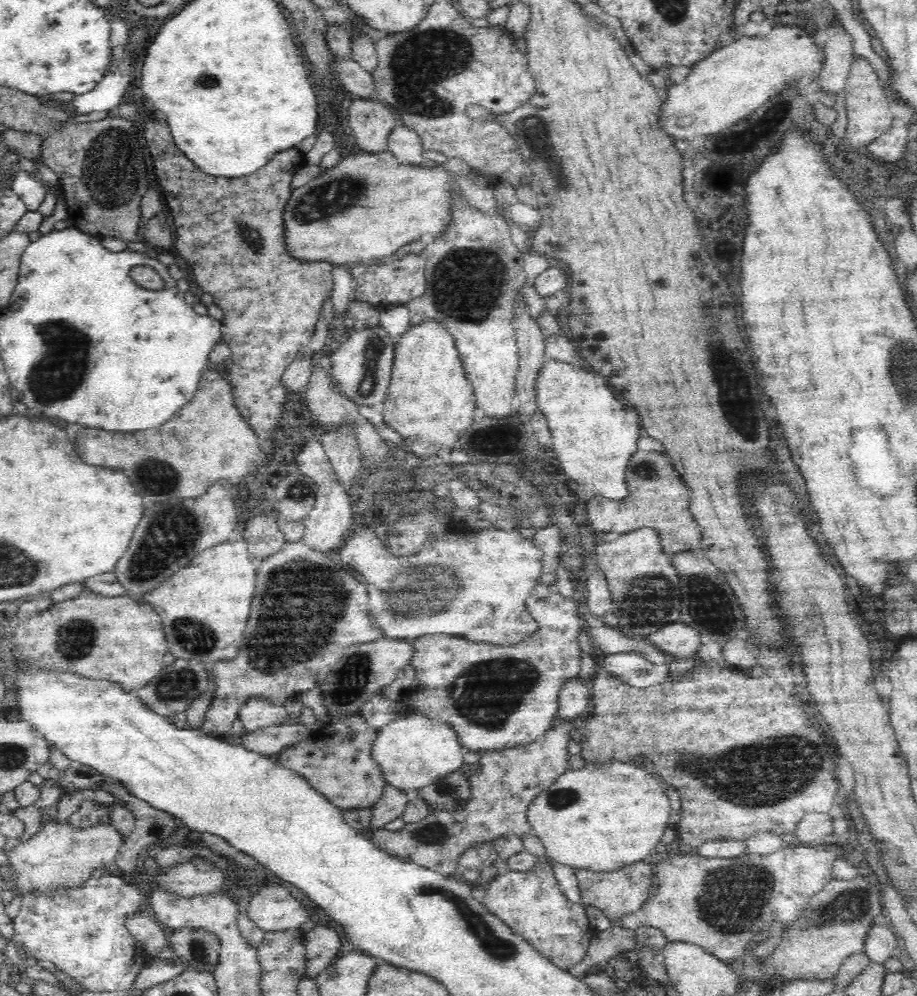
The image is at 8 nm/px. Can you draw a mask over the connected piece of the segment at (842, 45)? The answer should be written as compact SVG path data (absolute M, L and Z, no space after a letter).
M835 23L825 28L828 39L824 46L819 91L823 94L840 94L847 84L848 72L854 58L853 38Z

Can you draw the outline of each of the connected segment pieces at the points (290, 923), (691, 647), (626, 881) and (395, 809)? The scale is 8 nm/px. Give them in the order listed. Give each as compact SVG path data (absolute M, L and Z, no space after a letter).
M263 886L253 898L243 902L242 905L246 906L243 907L246 909L246 917L266 933L300 929L306 920L313 917L307 905L287 886Z
M682 622L667 624L648 636L650 643L672 658L684 658L697 654L701 644L698 632Z
M638 861L615 870L602 873L584 869L575 869L582 893L581 903L587 907L596 907L604 913L610 922L620 922L624 916L637 912L647 900L650 883L655 878L654 866L647 861Z
M388 784L384 785L378 800L370 808L371 828L383 827L386 823L402 816L409 798L409 793L402 792Z

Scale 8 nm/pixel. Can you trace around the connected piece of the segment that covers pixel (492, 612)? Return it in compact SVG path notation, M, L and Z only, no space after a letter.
M360 526L358 532L351 534L346 540L343 540L342 544L338 547L340 549L340 562L350 566L354 572L360 574L360 582L365 584L367 590L367 616L370 616L371 624L379 630L380 637L391 638L391 640L415 640L422 636L429 636L434 634L447 634L450 637L464 638L472 642L482 642L495 645L513 645L520 642L523 638L526 638L530 633L536 630L535 620L528 614L525 607L526 599L531 595L531 592L536 584L537 580L542 574L542 552L535 545L532 540L524 538L520 528L518 530L496 530L496 528L486 528L486 530L480 530L480 528L464 528L464 530L456 530L454 526L450 526L446 530L446 536L442 538L428 538L424 542L424 546L416 552L416 554L410 554L410 556L394 556L386 544L382 542L382 538L378 536L378 530L372 528L372 526Z

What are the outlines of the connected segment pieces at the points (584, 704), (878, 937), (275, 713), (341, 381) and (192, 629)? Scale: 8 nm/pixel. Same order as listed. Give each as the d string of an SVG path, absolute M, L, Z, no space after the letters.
M568 677L558 691L558 708L553 726L556 720L569 722L580 718L582 712L588 708L586 684L576 677Z
M883 920L874 922L864 940L864 950L871 962L884 964L893 951L898 950L896 935Z
M250 699L244 705L239 711L239 718L245 732L267 726L280 726L288 722L284 703L276 703L268 699Z
M377 326L366 327L359 332L354 331L350 337L332 343L325 350L332 359L332 366L330 366L332 384L358 406L381 408L386 400L388 384L391 381L395 342L394 336L381 326Z
M238 538L232 544L226 542L202 550L186 568L180 568L160 586L144 594L144 600L154 604L164 620L167 646L176 659L194 659L213 665L238 656L254 594L254 562L246 546L247 542Z

